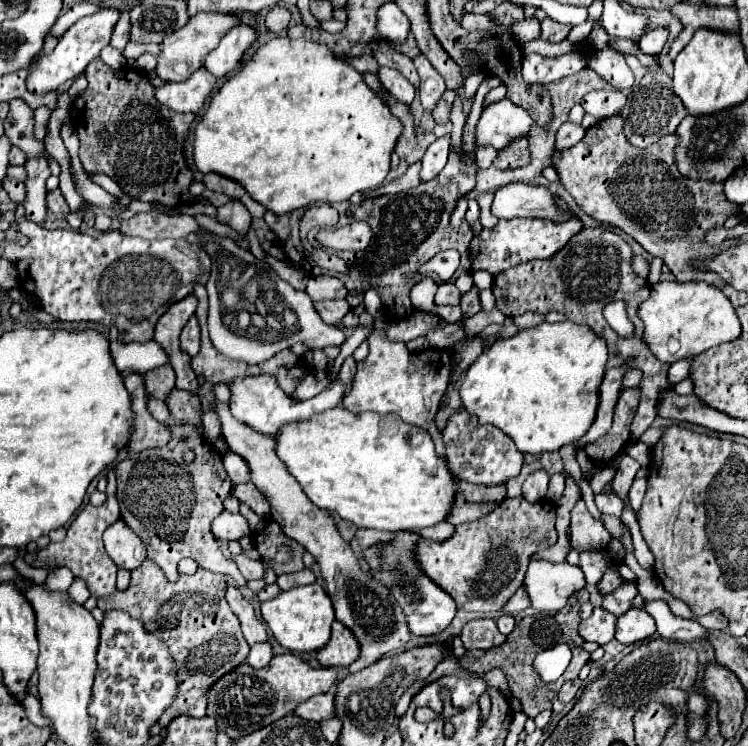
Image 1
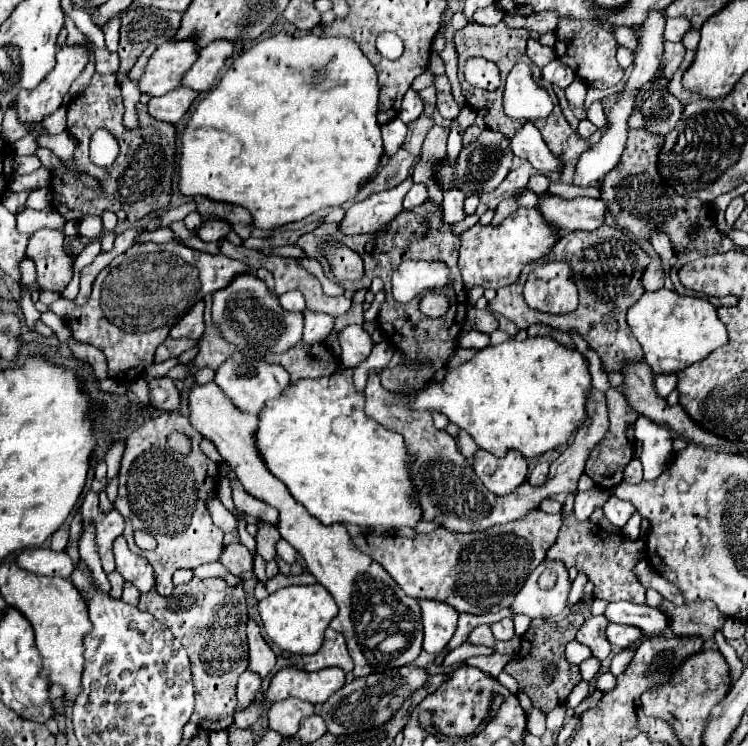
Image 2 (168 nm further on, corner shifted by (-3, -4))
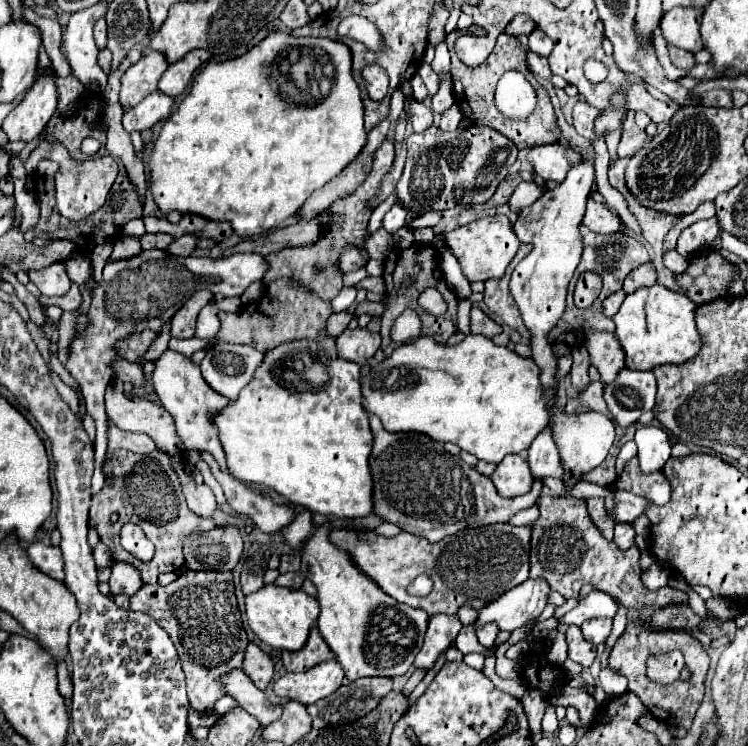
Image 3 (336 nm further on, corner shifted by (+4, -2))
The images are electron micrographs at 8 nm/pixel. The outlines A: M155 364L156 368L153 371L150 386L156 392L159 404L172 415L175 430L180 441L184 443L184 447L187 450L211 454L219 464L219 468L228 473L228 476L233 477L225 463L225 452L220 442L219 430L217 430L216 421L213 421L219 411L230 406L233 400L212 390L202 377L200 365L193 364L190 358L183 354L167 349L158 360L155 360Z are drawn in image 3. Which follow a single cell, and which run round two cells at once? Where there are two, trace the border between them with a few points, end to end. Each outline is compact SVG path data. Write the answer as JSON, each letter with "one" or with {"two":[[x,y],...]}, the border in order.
{"A":"one"}

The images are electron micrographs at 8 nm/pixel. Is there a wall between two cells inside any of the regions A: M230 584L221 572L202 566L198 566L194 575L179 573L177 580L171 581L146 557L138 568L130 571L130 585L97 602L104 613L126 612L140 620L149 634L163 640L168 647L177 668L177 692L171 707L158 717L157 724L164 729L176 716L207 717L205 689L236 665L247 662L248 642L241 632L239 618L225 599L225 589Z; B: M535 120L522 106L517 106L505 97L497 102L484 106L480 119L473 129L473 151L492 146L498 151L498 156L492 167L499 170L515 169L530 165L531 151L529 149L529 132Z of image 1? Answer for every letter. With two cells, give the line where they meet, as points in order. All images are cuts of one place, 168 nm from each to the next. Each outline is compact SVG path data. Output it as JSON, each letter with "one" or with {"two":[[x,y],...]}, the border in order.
{"A":"one","B":{"two":[[528,137],[516,137],[497,150]]}}

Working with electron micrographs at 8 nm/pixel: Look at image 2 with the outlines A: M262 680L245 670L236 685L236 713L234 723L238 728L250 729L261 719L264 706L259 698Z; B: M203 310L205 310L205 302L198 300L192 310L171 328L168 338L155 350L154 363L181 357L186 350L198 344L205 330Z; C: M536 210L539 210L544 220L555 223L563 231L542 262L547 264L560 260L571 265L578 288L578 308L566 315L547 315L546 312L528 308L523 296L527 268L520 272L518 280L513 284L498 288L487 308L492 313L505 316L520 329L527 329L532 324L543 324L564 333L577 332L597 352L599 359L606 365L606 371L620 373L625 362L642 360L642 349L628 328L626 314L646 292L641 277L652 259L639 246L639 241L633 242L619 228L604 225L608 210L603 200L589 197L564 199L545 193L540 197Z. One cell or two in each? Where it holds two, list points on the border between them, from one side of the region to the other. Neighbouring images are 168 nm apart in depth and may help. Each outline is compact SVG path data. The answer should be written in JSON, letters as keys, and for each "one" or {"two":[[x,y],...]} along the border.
{"A":{"two":[[258,697],[248,707],[242,710],[237,708]]},"B":{"two":[[169,336],[175,338],[185,336],[197,341]]},"C":{"two":[[604,225],[591,230],[577,229],[563,232]]}}

